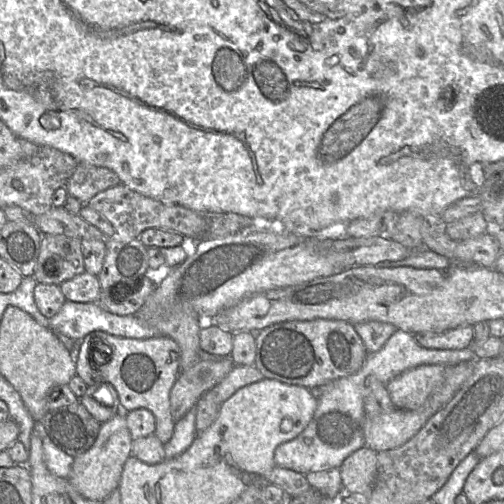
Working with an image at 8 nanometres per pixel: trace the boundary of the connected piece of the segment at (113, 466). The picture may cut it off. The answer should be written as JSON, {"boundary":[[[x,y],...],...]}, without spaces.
{"boundary":[[[120,412],[100,426],[94,444],[83,454],[74,458],[68,481],[84,498],[102,502],[113,490],[119,487],[124,464],[131,454],[130,435],[126,412]]]}

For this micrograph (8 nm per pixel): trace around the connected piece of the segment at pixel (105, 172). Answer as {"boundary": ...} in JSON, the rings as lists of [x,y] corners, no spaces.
{"boundary":[[[78,162],[65,187],[69,196],[85,205],[98,193],[120,183],[119,177],[112,170]]]}

